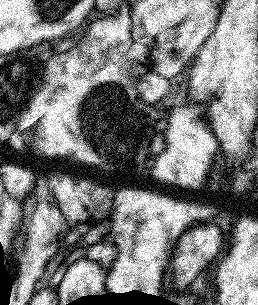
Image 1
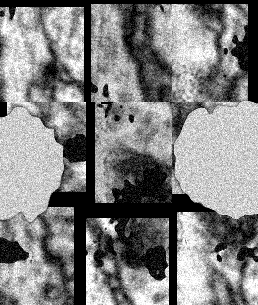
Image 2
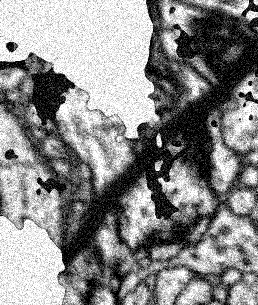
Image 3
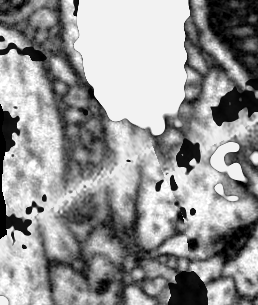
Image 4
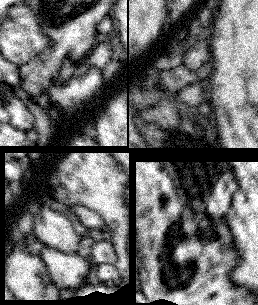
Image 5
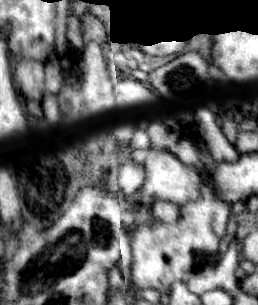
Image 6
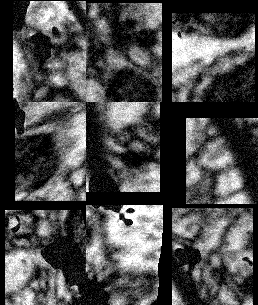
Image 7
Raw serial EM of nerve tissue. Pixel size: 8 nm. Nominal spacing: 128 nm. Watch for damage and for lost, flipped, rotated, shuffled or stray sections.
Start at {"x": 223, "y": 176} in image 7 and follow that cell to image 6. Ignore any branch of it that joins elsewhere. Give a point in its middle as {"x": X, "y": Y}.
{"x": 130, "y": 177}

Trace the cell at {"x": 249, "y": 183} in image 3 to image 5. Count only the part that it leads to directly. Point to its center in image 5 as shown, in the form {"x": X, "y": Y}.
{"x": 12, "y": 170}

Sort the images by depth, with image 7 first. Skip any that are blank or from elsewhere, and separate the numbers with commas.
7, 6, 5, 4, 3, 2, 1

